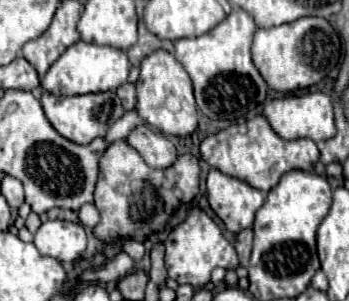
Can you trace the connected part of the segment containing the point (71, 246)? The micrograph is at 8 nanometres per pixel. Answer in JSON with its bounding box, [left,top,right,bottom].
[33,220,87,262]

